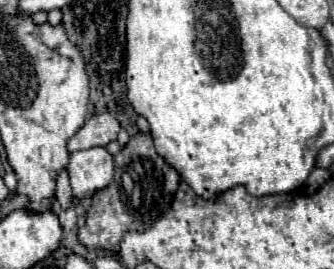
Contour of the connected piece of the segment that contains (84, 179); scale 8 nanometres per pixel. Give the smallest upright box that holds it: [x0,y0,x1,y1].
[67,147,113,199]

